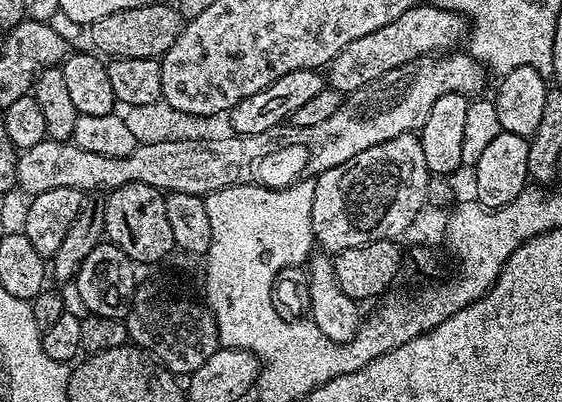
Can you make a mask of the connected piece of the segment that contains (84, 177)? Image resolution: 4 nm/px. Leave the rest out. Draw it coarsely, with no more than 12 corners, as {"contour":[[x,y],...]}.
{"contour":[[441,53],[348,92],[323,125],[141,141],[127,157],[47,137],[17,187],[202,197],[274,189],[420,132],[443,93],[484,92]]}

